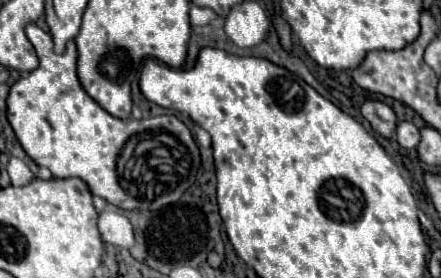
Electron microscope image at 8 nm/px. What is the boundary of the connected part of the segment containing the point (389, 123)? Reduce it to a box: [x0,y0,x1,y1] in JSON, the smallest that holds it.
[362,101,396,137]

